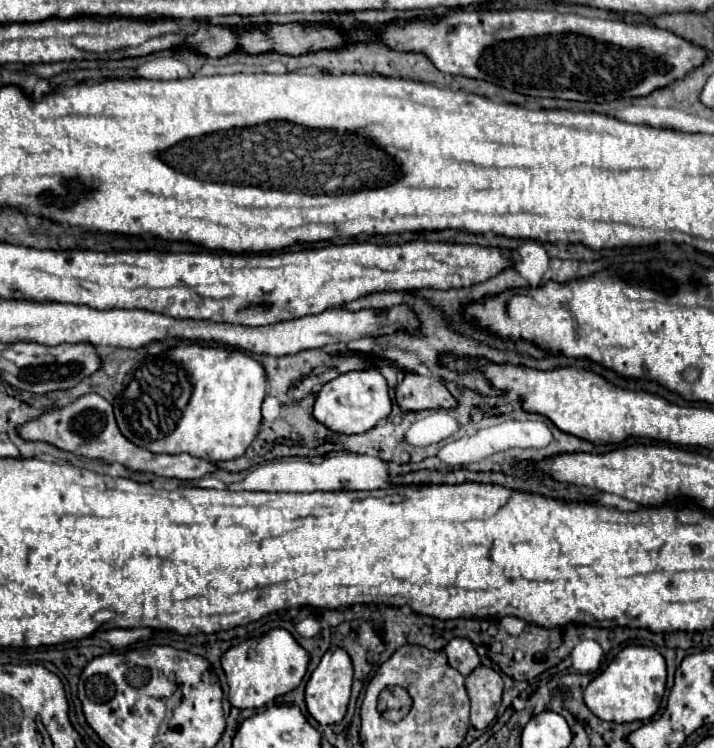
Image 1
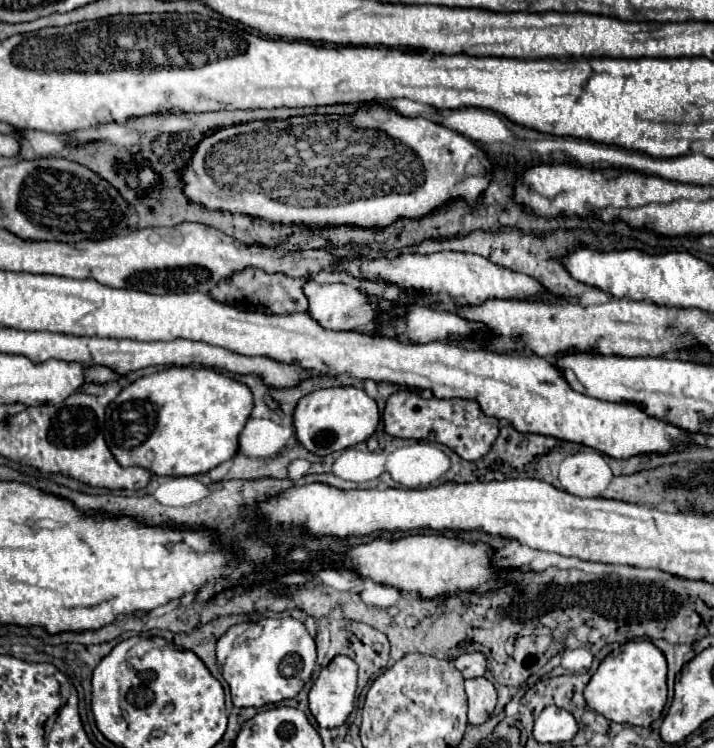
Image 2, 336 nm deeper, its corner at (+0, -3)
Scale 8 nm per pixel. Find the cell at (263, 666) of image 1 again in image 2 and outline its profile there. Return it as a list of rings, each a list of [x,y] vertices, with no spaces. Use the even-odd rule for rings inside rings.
[[[265,618],[261,626],[261,636],[253,640],[243,634],[243,626],[235,626],[217,642],[217,664],[231,688],[231,700],[237,708],[261,708],[285,698],[295,698],[311,678],[317,662],[315,642],[299,620]]]

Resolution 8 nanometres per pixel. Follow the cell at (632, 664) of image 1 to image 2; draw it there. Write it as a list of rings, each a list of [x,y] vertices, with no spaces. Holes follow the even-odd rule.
[[[647,640],[625,642],[615,648],[593,674],[585,688],[585,700],[591,710],[617,724],[649,726],[667,704],[667,662],[657,646]]]

